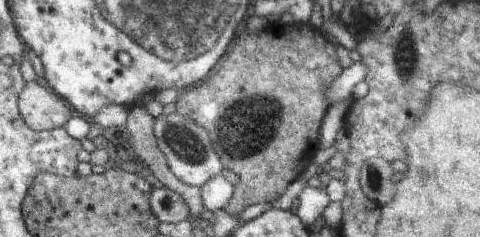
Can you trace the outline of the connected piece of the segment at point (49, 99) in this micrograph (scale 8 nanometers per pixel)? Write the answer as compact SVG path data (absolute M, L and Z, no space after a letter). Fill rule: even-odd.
M27 81L18 100L18 113L35 132L65 128L71 111L44 82Z

